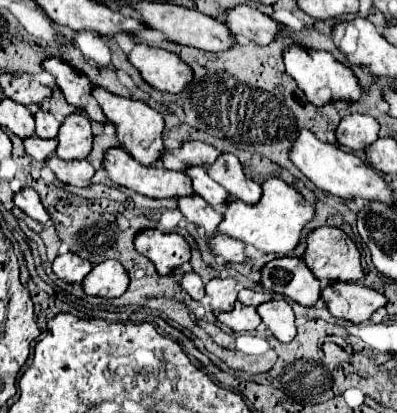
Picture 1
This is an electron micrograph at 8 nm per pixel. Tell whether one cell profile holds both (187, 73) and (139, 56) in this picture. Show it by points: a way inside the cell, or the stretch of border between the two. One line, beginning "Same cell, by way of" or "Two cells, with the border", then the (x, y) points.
Same cell, by way of (163, 65)

